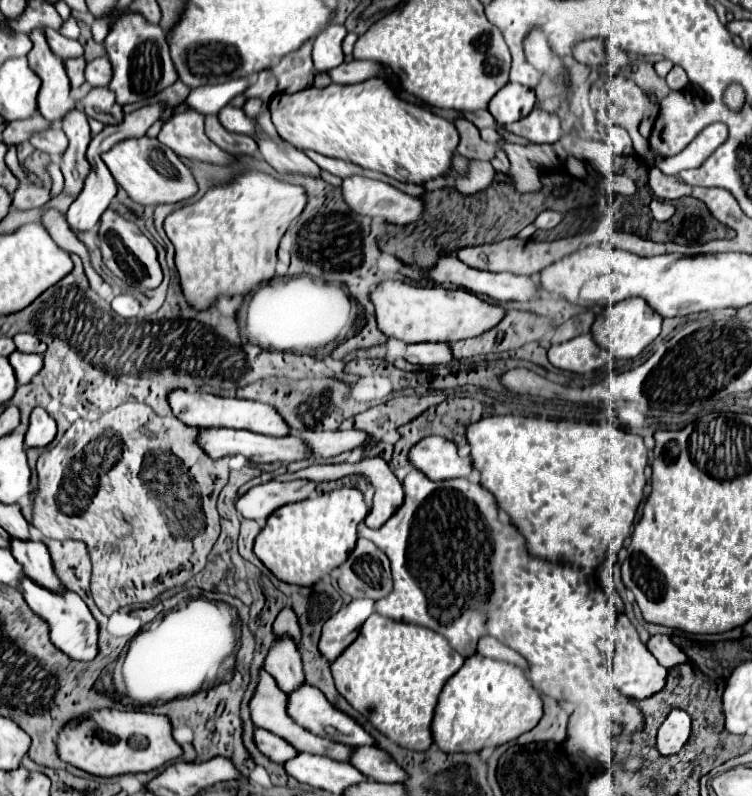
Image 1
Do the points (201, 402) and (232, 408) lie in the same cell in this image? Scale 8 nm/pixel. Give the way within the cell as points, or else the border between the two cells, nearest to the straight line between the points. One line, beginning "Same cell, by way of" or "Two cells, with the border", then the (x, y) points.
Same cell, by way of (216, 412)

